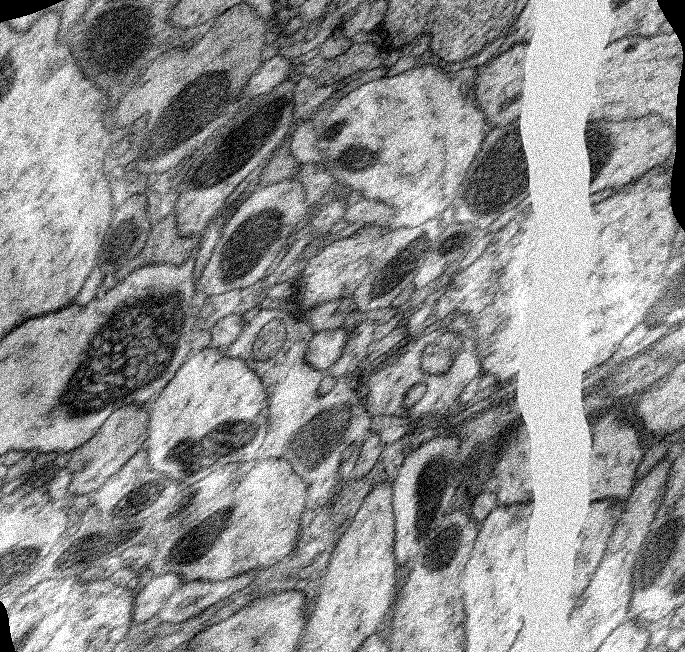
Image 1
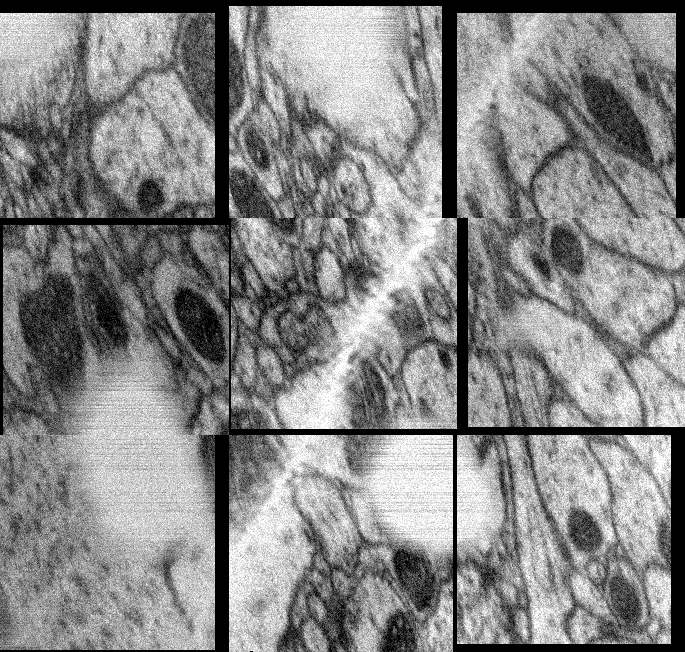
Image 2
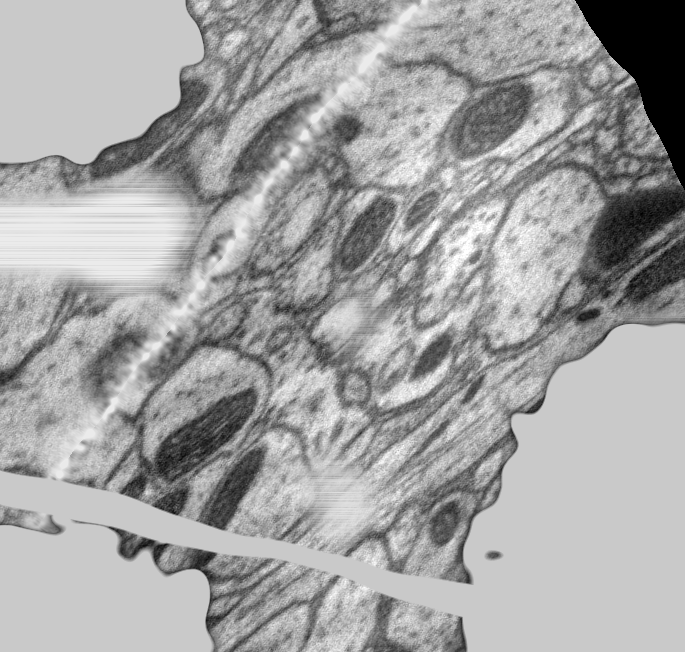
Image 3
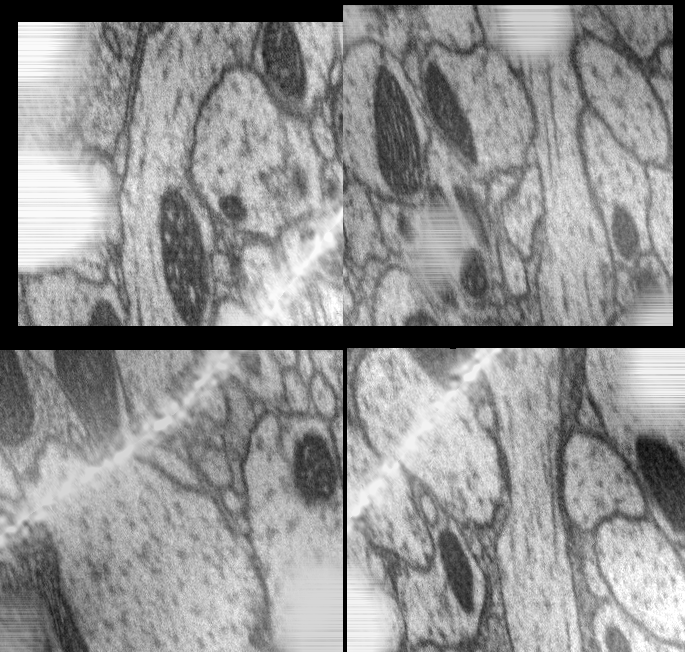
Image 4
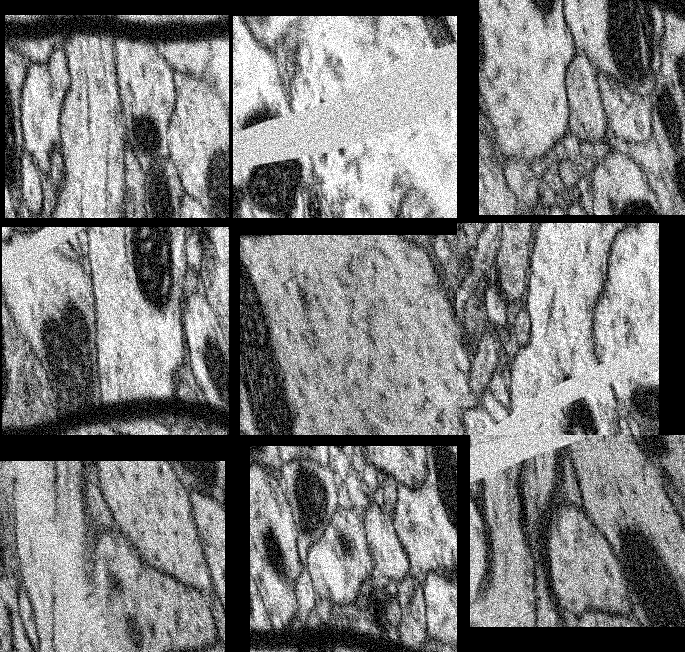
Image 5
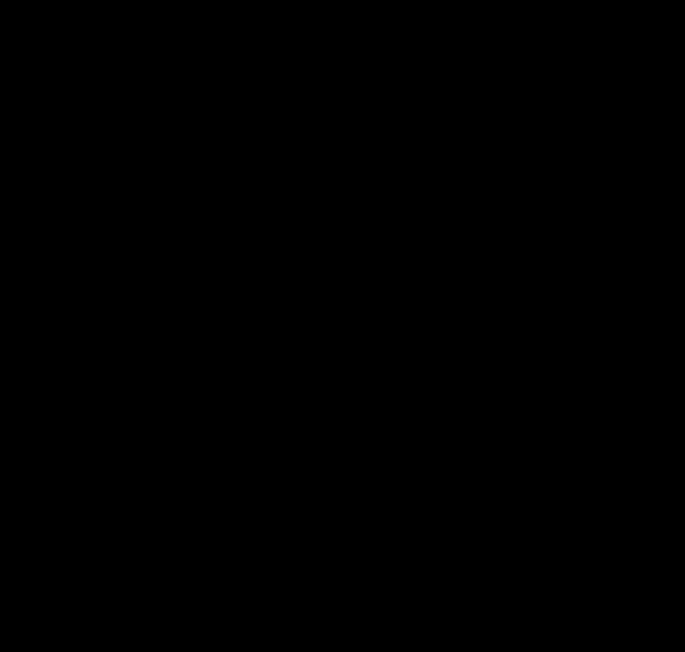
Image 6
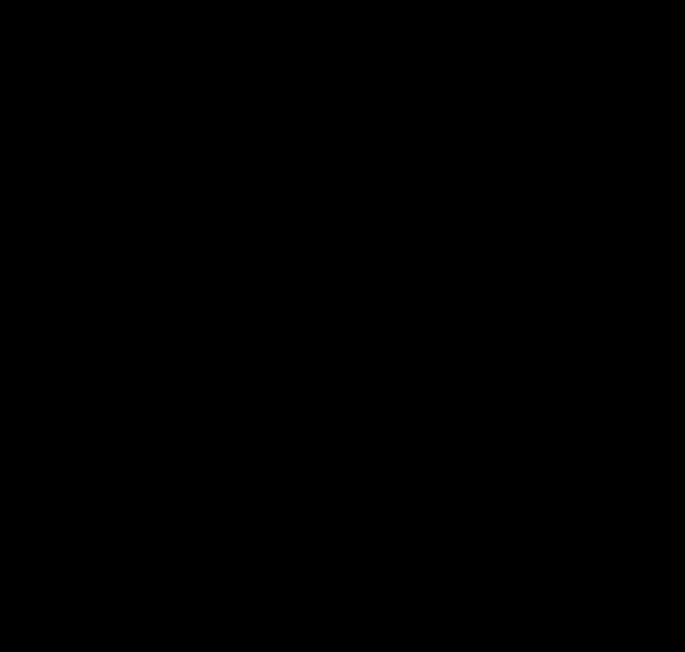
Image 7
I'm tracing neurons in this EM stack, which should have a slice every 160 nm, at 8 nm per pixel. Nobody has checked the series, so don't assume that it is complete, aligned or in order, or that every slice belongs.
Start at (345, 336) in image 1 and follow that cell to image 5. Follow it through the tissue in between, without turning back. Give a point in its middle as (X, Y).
(390, 556)

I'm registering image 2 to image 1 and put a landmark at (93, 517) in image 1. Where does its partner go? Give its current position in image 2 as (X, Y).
(393, 567)

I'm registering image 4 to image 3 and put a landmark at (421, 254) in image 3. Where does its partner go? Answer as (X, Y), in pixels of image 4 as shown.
(376, 540)

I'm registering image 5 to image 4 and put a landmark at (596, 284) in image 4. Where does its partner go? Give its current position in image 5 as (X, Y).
(118, 209)

